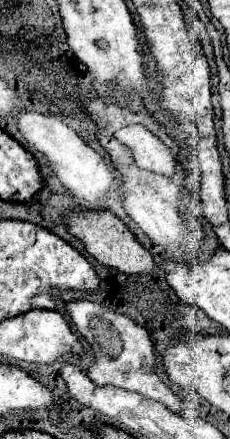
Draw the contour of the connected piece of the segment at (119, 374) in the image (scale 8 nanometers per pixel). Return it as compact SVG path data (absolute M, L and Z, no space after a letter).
M93 301L67 303L67 311L69 311L77 331L87 339L87 343L91 345L91 349L95 353L95 365L91 365L91 369L89 369L89 377L93 379L95 385L99 385L99 387L111 385L111 387L141 393L143 397L161 401L173 413L183 415L183 401L179 401L179 397L161 381L159 373L153 369L153 367L157 367L153 343L149 339L149 333L143 327L139 327L129 317L119 315Z

